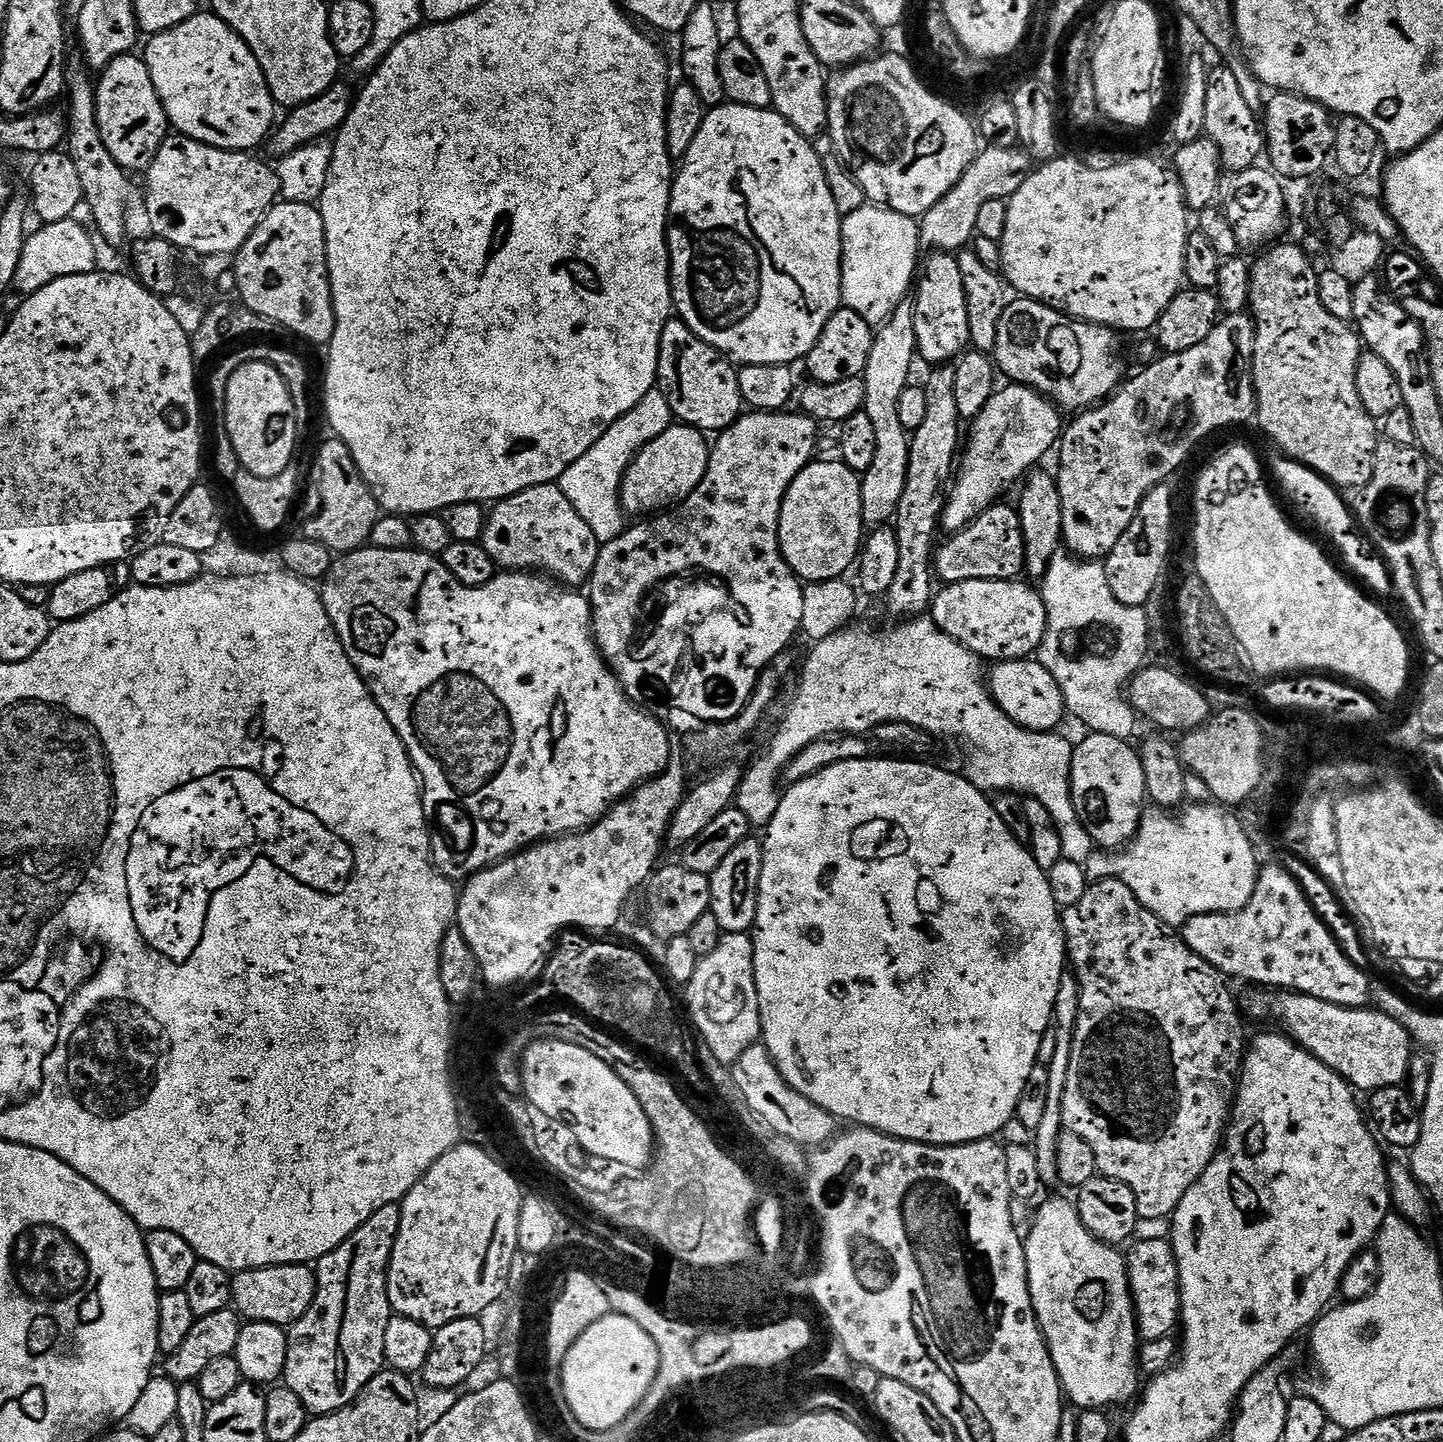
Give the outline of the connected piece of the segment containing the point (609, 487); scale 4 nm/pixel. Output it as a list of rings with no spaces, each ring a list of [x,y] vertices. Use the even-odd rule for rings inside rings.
[[[648,392],[646,398],[642,398],[642,402],[634,406],[634,410],[622,414],[618,422],[605,428],[602,438],[598,438],[598,442],[594,442],[594,446],[590,446],[590,450],[586,450],[586,454],[578,458],[578,462],[571,464],[560,475],[558,483],[562,494],[566,494],[570,506],[578,510],[582,522],[586,522],[590,530],[594,530],[594,538],[600,541],[601,545],[618,538],[626,527],[626,513],[620,507],[620,483],[623,482],[632,459],[649,442],[658,438],[658,434],[672,427],[673,423],[672,407],[663,392]]]

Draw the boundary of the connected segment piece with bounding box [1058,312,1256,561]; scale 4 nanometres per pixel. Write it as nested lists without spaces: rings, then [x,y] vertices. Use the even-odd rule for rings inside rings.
[[[1233,312],[1225,315],[1217,323],[1210,334],[1206,334],[1206,339],[1198,342],[1198,346],[1190,346],[1190,350],[1182,350],[1171,354],[1161,355],[1147,366],[1141,367],[1140,373],[1131,380],[1125,379],[1120,387],[1108,397],[1107,400],[1081,411],[1075,417],[1072,425],[1063,429],[1062,435],[1058,441],[1058,453],[1060,452],[1060,472],[1058,471],[1058,483],[1060,486],[1060,497],[1062,498],[1062,526],[1064,527],[1063,543],[1066,545],[1069,553],[1077,557],[1099,561],[1107,557],[1108,553],[1114,550],[1118,538],[1130,526],[1138,506],[1144,500],[1144,495],[1151,488],[1163,485],[1164,480],[1171,472],[1176,472],[1184,464],[1184,459],[1192,452],[1192,447],[1199,442],[1203,436],[1211,434],[1215,428],[1224,428],[1227,424],[1240,424],[1243,420],[1252,420],[1256,411],[1256,386],[1252,383],[1252,347],[1256,337],[1256,324],[1252,321],[1251,315],[1244,312]]]

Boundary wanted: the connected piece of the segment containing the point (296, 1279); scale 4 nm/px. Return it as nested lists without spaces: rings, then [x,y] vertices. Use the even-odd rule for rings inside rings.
[[[279,1264],[255,1268],[232,1276],[232,1304],[245,1321],[270,1322],[291,1326],[310,1310],[316,1297],[316,1274],[306,1264]]]

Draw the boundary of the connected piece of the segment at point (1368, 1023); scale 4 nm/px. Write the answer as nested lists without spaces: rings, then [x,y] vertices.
[[[1256,990],[1248,1000],[1248,1012],[1252,1016],[1264,1016],[1269,1012],[1282,1029],[1283,1035],[1311,1052],[1330,1070],[1334,1070],[1360,1094],[1371,1094],[1382,1087],[1403,1085],[1408,1076],[1414,1041],[1402,1022],[1382,1010],[1367,1008],[1343,1008],[1330,1002],[1308,996],[1304,992],[1280,990],[1271,1000]]]

